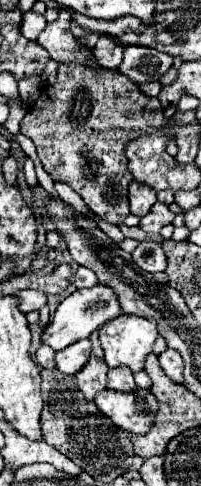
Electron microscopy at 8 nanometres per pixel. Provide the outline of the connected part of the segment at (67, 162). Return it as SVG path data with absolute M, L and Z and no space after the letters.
M78 40L88 64L60 64L54 84L48 84L20 122L20 132L32 138L44 170L70 184L86 206L106 222L122 226L128 210L128 184L132 176L126 168L126 142L150 134L166 124L166 114L158 98L146 96L138 84L118 70L106 70L94 60L84 40Z

